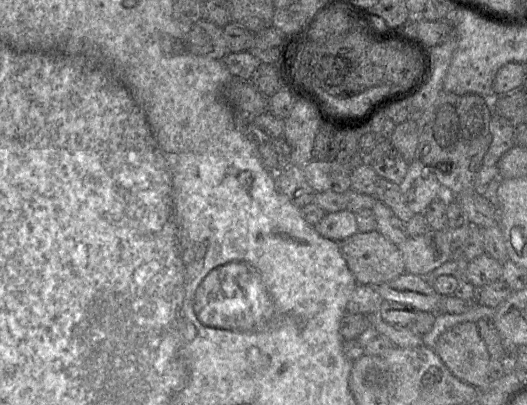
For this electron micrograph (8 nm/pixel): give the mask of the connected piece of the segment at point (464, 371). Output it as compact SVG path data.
M458 323L447 329L439 336L434 351L458 379L473 387L489 383L490 355L476 323Z

